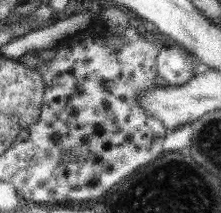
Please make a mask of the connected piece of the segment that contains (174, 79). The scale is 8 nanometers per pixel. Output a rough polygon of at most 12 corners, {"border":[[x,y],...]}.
{"border":[[169,43],[156,58],[159,76],[168,86],[194,77],[191,58]]}

